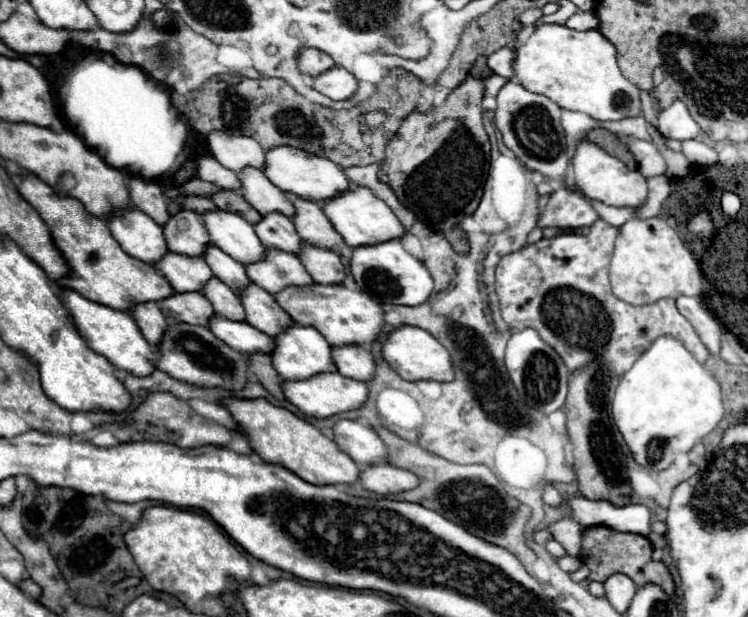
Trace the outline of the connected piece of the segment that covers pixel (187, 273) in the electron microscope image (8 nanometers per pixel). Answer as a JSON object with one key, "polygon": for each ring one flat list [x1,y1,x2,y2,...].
{"polygon":[[166,253,156,265,154,265,174,287,178,293,190,293,190,291,204,291,204,285,214,277,212,269,204,259]]}

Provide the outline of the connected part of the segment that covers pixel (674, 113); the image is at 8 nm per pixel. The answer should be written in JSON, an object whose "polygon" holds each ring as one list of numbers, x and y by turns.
{"polygon":[[674,99,674,103,668,109,660,111,658,127,664,137,672,137,680,141,696,139,700,135,698,123,692,119,692,115,688,113,686,105,680,99]]}

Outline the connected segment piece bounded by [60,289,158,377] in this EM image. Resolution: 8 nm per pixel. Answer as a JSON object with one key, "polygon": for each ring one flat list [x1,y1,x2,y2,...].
{"polygon":[[64,289,60,293,60,297,62,297,64,305,68,307,68,311,72,313,72,317,76,321,76,327,84,335,88,345,96,353,104,355,114,367,118,367,122,371,128,371,132,375,140,375,140,377,150,375,158,367,156,351,148,345,148,341,144,339,142,331,138,329,138,325,136,325,136,321,134,321,134,317,130,313,116,311,112,307,94,303,94,301,82,297,80,293,72,291,72,289]]}

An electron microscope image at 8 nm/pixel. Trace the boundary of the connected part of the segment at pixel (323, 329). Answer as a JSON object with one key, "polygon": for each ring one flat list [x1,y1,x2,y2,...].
{"polygon":[[314,283,308,287,288,287,280,295,274,295,274,299,280,303,280,307,286,313,290,313,290,317,298,325,318,329,328,339,328,343,332,343,334,347,374,343,384,327,382,305,370,295,364,295,362,291,350,289,346,285]]}

